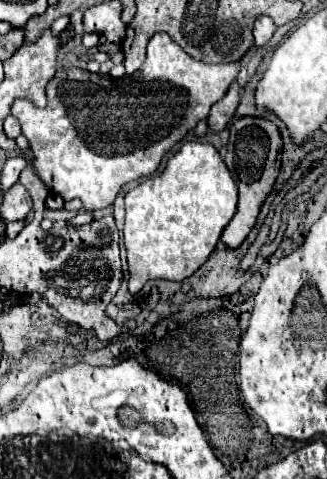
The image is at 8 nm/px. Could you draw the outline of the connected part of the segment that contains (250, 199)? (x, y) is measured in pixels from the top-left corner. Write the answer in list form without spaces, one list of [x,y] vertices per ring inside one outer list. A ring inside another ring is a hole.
[[[235,117],[231,123],[231,137],[227,145],[227,155],[225,155],[225,165],[231,171],[237,189],[239,189],[239,205],[235,217],[229,221],[221,235],[221,243],[227,249],[237,249],[249,231],[255,227],[257,215],[261,211],[263,201],[271,193],[275,179],[279,175],[279,149],[281,149],[281,135],[277,127],[267,121],[267,119],[255,119],[255,117]]]

